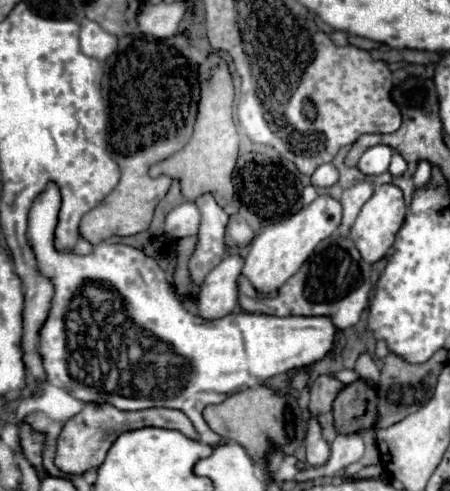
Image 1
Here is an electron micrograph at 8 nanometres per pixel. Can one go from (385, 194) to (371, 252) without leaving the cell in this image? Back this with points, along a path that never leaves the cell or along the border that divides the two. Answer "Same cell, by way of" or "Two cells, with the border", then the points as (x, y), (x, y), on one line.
Same cell, by way of (376, 224)

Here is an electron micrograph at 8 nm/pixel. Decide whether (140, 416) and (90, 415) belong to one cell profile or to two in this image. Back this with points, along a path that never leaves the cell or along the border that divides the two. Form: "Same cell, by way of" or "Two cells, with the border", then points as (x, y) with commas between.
Same cell, by way of (114, 425)

